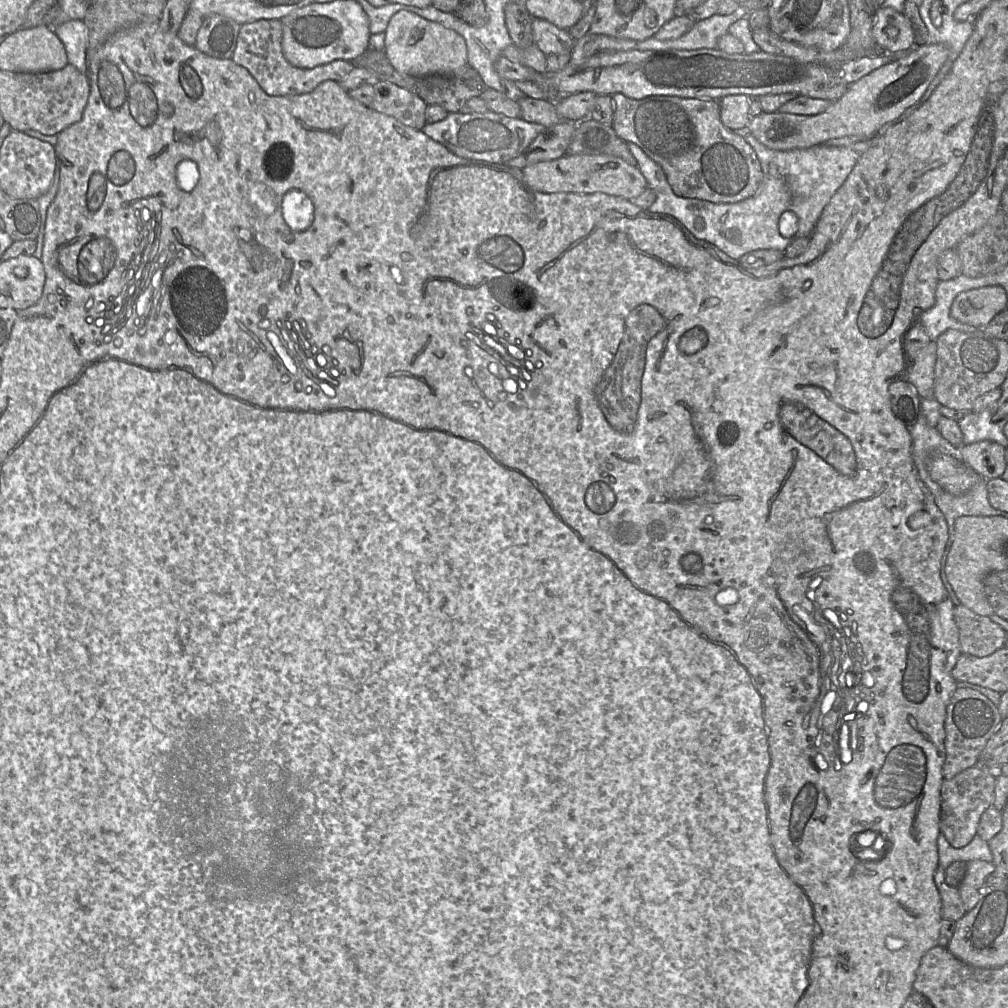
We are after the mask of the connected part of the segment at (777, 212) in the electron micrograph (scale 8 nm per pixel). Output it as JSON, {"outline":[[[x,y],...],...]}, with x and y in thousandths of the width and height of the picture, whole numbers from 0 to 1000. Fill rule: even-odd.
{"outline":[[[744,129],[742,133],[734,134],[750,152],[757,180],[749,193],[731,201],[706,201],[672,194],[656,165],[634,145],[621,141],[644,188],[651,192],[651,197],[643,208],[670,216],[689,236],[707,242],[729,258],[750,248],[778,249],[789,238],[804,235],[816,207],[838,181],[853,155],[842,147],[819,143],[797,148],[766,149],[751,140]]]}

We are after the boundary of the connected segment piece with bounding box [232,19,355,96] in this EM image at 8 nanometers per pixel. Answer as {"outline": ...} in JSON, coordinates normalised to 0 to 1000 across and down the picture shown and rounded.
{"outline":[[[277,19],[256,20],[238,26],[230,60],[243,67],[268,95],[300,94],[310,91],[323,79],[338,80],[352,66],[343,60],[331,60],[309,68],[289,64],[280,52],[280,23]]]}

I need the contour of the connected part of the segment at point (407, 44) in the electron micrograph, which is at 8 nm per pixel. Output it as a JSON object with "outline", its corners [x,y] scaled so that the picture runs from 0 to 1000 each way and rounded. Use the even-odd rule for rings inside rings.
{"outline":[[[404,10],[393,12],[386,20],[381,52],[394,71],[411,76],[448,74],[464,63],[462,42],[456,34]]]}

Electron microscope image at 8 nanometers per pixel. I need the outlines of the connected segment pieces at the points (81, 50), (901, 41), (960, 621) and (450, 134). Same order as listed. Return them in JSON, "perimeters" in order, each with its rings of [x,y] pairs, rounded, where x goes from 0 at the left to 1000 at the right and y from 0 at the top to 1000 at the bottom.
{"perimeters":[[[[70,20],[54,27],[53,32],[63,45],[67,63],[85,71],[86,27],[81,20]]],[[[873,6],[867,17],[865,35],[881,53],[888,54],[908,47],[908,36],[897,13]]],[[[955,599],[946,601],[946,614],[951,627],[954,649],[976,652],[996,642],[998,627],[980,611],[968,609]]],[[[445,112],[439,119],[423,122],[419,130],[429,139],[438,143],[449,153],[483,162],[503,162],[515,155],[541,128],[539,124],[516,117],[503,116],[497,112]]]]}

